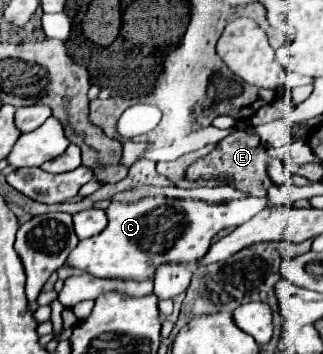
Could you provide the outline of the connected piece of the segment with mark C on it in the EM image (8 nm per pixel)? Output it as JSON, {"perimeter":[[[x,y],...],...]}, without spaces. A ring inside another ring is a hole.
{"perimeter":[[[141,196],[137,200],[131,202],[117,202],[113,200],[109,204],[109,208],[105,210],[109,224],[107,228],[89,238],[89,240],[81,240],[77,244],[77,248],[69,254],[67,262],[73,268],[79,268],[83,272],[89,272],[97,278],[121,278],[121,280],[151,280],[155,276],[157,266],[161,264],[185,264],[189,268],[193,268],[211,248],[213,238],[225,230],[225,228],[235,228],[245,224],[247,220],[251,220],[257,212],[261,212],[265,208],[265,198],[245,198],[245,200],[235,200],[235,202],[223,202],[223,204],[209,204],[203,200],[179,200],[179,198],[169,198],[169,196]]]}

